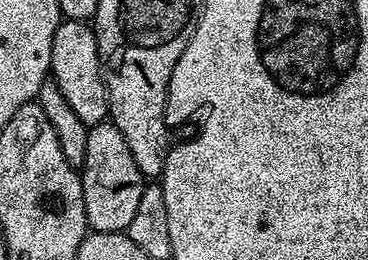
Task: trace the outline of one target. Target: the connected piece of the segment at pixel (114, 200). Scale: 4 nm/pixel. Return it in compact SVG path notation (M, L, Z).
M105 119L89 128L86 139L86 159L79 170L82 183L82 199L86 207L86 219L93 233L122 233L130 227L130 219L138 212L138 203L142 200L142 191L146 178L138 171L122 131Z

